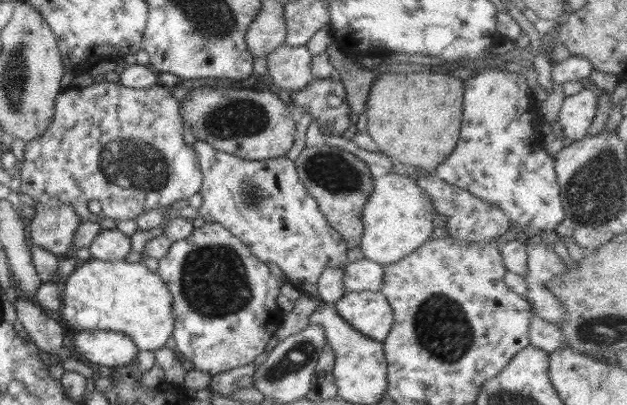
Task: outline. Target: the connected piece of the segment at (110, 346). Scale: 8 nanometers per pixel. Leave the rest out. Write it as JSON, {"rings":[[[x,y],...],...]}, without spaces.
{"rings":[[[102,330],[75,331],[72,339],[74,351],[92,365],[108,368],[124,367],[137,357],[137,345],[123,333]]]}

